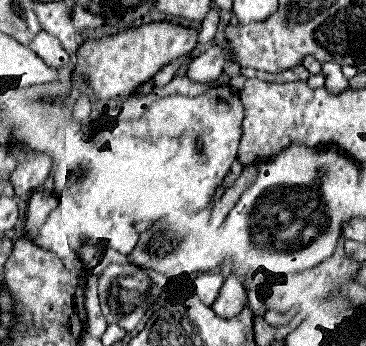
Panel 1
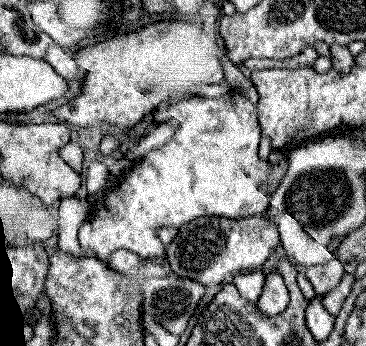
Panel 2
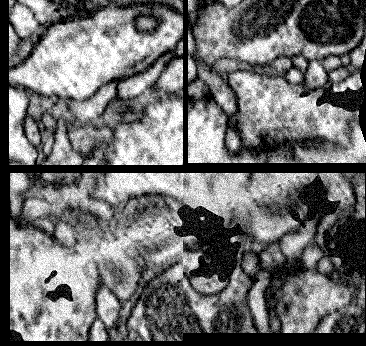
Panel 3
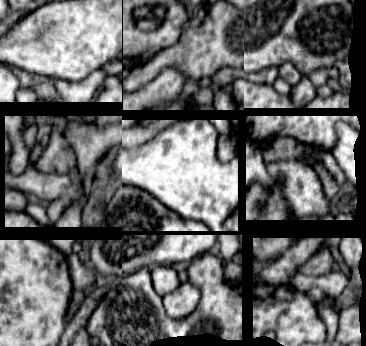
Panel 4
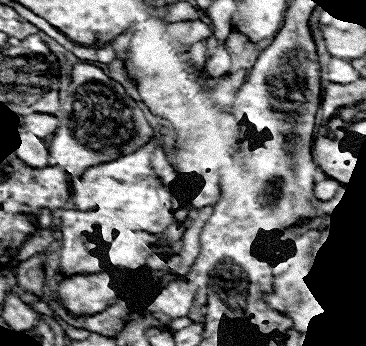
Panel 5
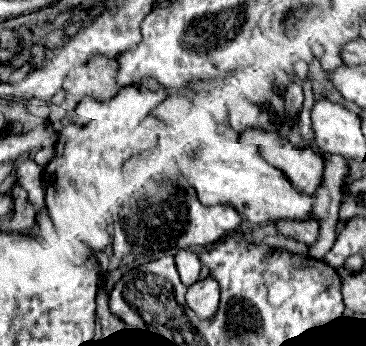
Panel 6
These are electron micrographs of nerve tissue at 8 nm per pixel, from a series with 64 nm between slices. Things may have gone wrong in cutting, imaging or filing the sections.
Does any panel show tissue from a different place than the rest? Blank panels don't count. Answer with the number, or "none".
none

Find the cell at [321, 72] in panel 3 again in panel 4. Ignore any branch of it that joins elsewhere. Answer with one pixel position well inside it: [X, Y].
[305, 92]

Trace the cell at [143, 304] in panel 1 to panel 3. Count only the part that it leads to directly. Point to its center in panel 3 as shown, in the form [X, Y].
[118, 270]

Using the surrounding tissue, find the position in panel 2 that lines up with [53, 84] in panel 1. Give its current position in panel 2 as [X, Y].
[81, 98]

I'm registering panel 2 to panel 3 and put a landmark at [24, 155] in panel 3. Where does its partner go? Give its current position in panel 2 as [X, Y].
[70, 191]

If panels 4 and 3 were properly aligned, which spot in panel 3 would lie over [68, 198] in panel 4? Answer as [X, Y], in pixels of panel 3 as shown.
[77, 209]

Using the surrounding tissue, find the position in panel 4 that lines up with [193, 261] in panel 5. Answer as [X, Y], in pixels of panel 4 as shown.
[233, 74]

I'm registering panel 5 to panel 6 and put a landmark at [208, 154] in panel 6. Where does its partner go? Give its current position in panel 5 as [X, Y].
[130, 194]

